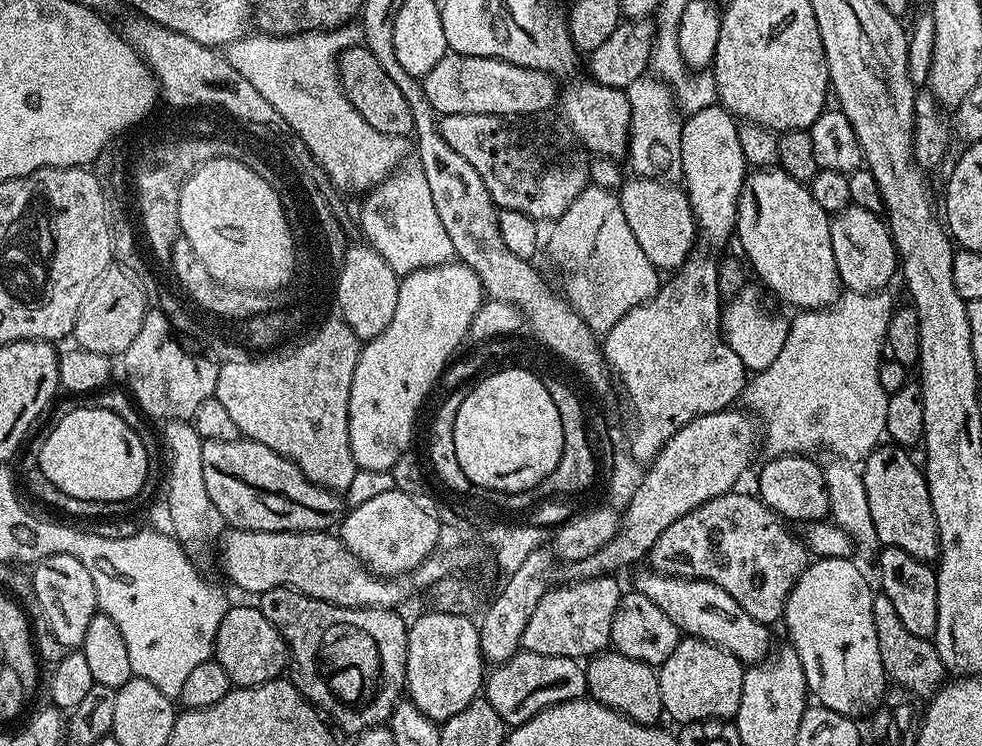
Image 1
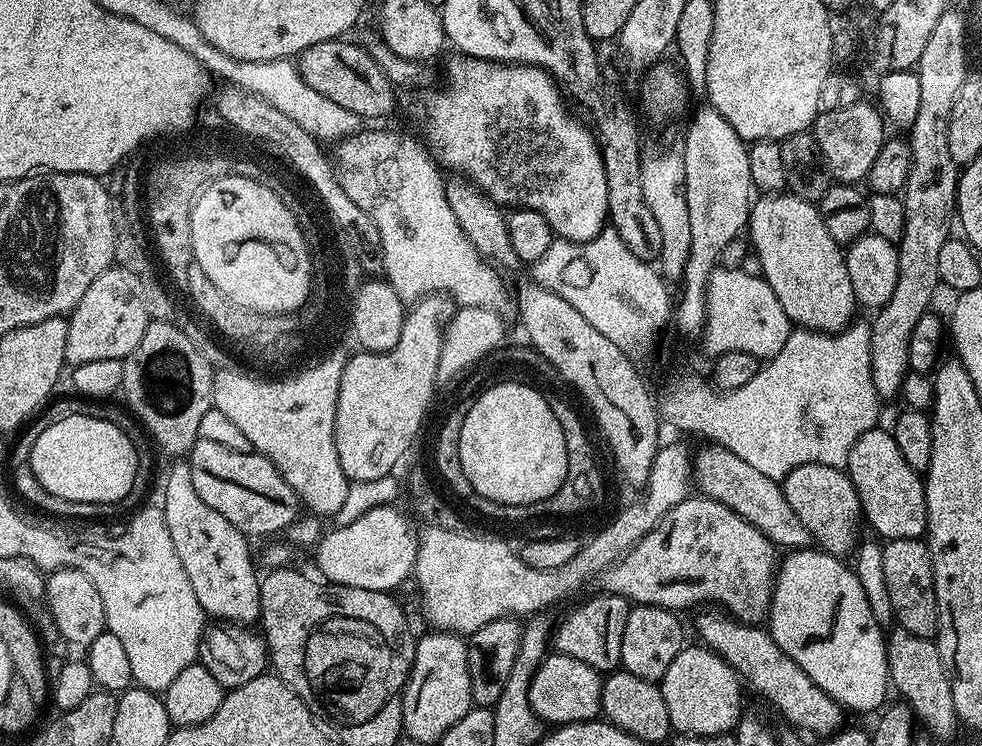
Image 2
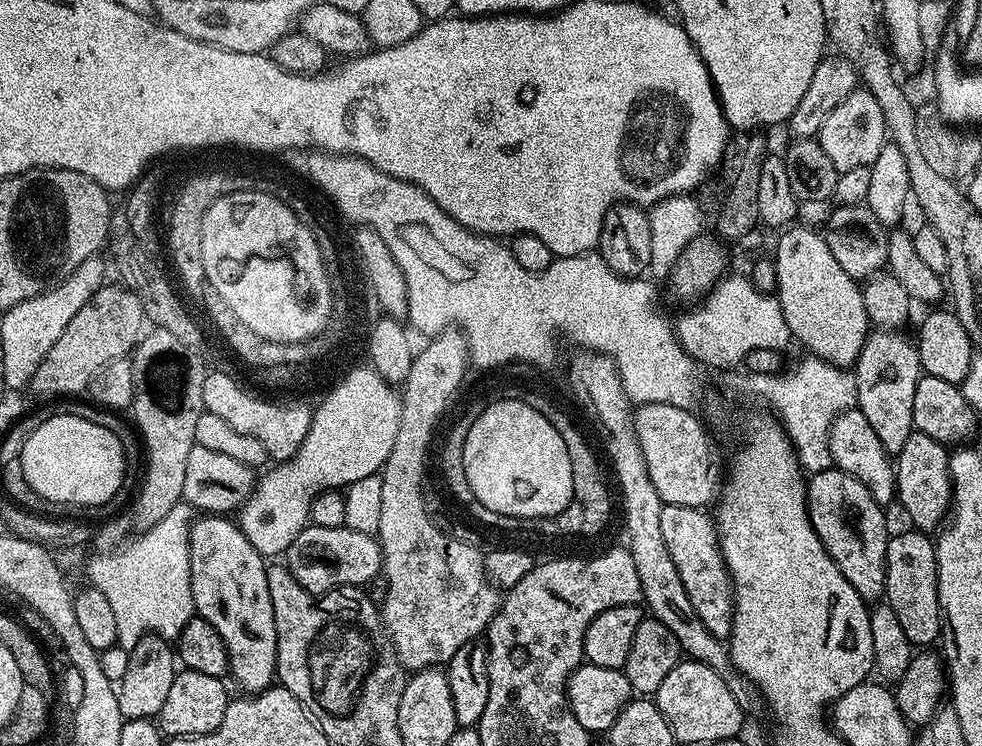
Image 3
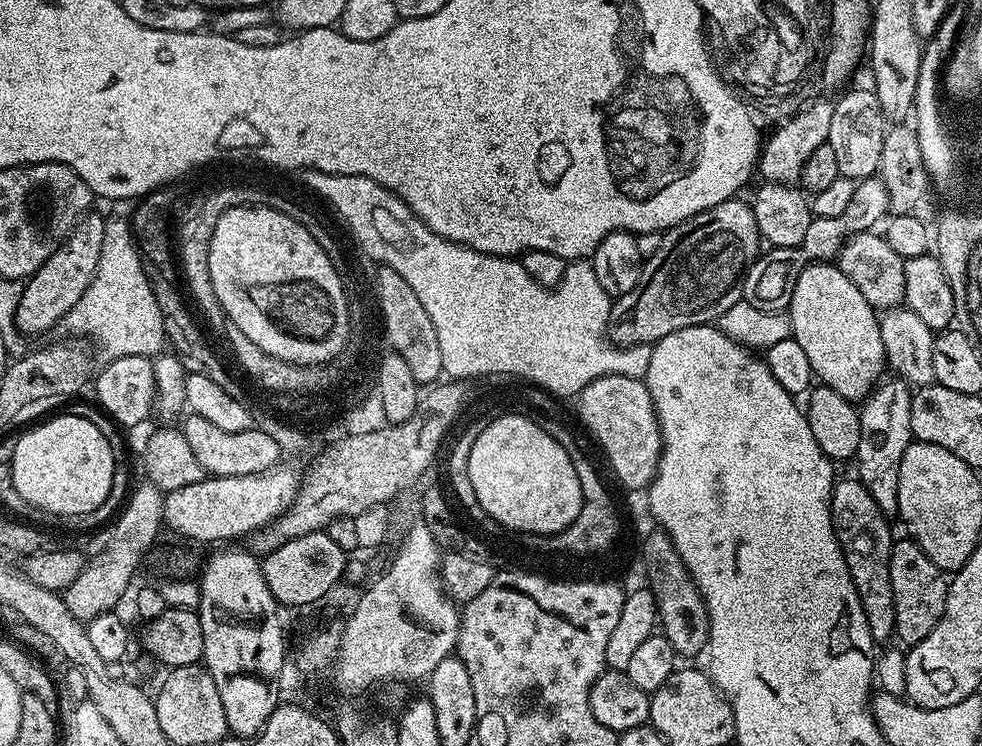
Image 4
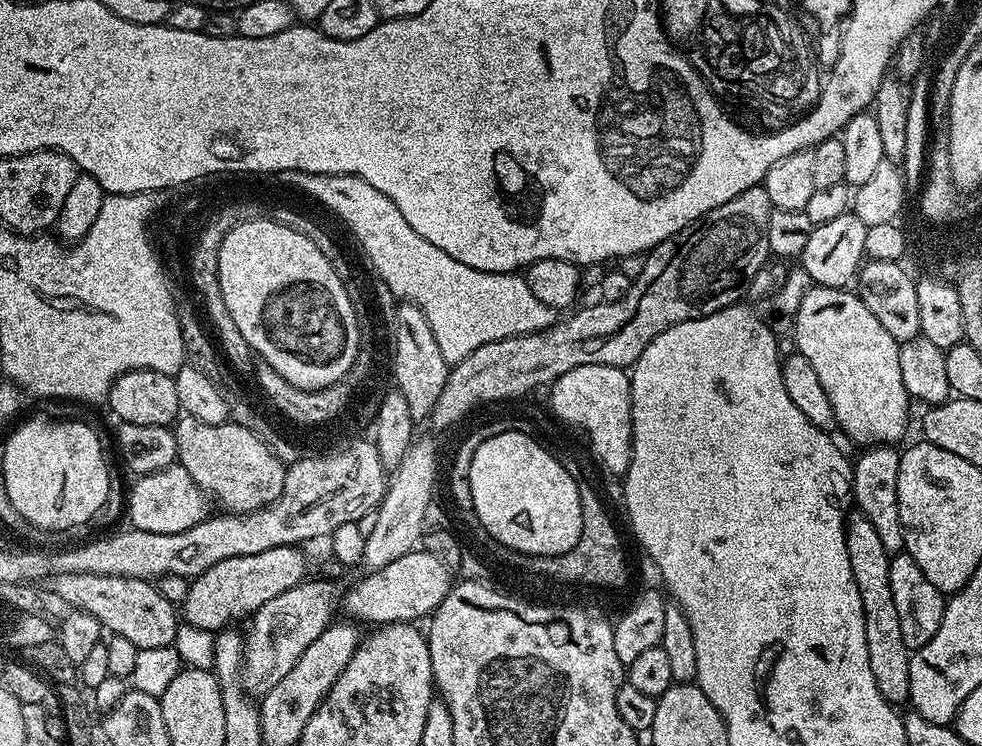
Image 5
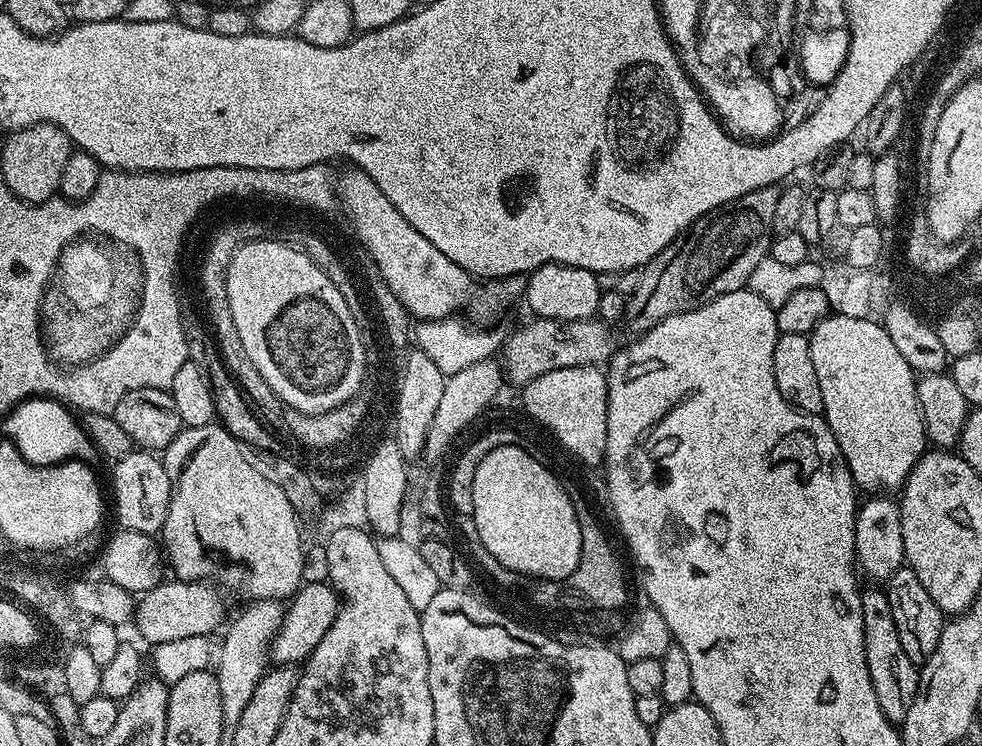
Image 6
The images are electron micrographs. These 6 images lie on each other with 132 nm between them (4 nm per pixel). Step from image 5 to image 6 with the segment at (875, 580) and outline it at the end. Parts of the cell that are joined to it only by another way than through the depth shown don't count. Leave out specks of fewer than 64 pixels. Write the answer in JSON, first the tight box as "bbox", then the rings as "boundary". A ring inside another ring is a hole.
{"bbox":[860,586,920,726],"boundary":[[[876,586],[865,587],[860,593],[862,614],[864,615],[864,649],[866,650],[866,666],[870,670],[870,682],[874,686],[874,698],[878,698],[878,706],[882,706],[882,714],[897,726],[904,723],[910,702],[914,702],[914,694],[918,690],[920,669],[902,650],[902,642],[898,638],[898,626],[894,626],[894,614],[890,610],[887,591]]]}

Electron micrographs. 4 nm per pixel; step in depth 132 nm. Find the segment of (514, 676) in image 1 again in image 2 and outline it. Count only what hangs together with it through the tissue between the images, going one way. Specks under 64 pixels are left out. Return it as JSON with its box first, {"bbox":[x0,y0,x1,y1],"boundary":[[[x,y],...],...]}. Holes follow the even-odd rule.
{"bbox":[528,654,603,725],"boundary":[[[549,654],[532,675],[528,701],[534,714],[539,716],[545,725],[577,724],[597,719],[601,715],[603,685],[601,673],[586,666],[586,662],[578,662],[578,658],[569,656]]]}

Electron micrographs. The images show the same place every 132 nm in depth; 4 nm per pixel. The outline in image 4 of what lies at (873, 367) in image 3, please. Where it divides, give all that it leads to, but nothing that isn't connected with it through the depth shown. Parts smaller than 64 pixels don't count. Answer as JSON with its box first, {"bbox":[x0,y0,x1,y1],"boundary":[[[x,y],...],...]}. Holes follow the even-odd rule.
{"bbox":[854,378,913,514],"boundary":[[[884,378],[869,393],[868,399],[859,405],[860,437],[854,457],[855,475],[870,490],[874,502],[886,514],[896,512],[898,506],[898,469],[902,466],[902,454],[913,442],[910,426],[910,406],[913,389],[899,378]]]}

